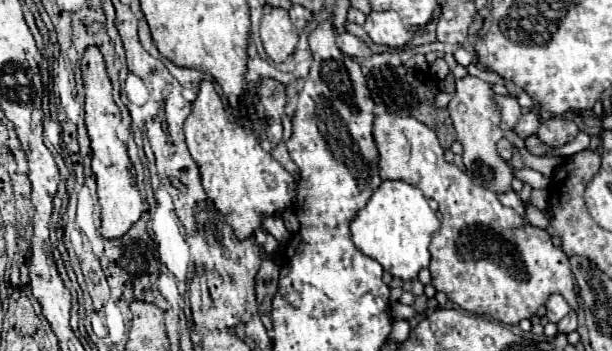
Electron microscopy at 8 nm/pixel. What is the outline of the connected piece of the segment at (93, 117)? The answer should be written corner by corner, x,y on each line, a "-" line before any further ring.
89,46
81,58
81,74
85,89
85,126
91,138
91,170
97,178
97,196
101,204
101,236
107,240
121,238
143,214
143,202
137,184
129,172
131,162
125,144
117,138
117,126
121,122
121,112
111,96
111,82
105,70
103,56
99,48

